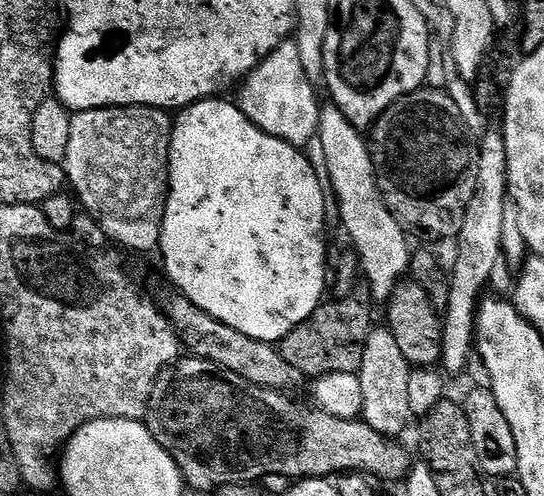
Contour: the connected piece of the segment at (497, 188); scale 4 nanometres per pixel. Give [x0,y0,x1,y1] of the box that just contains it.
[442,130,510,376]

